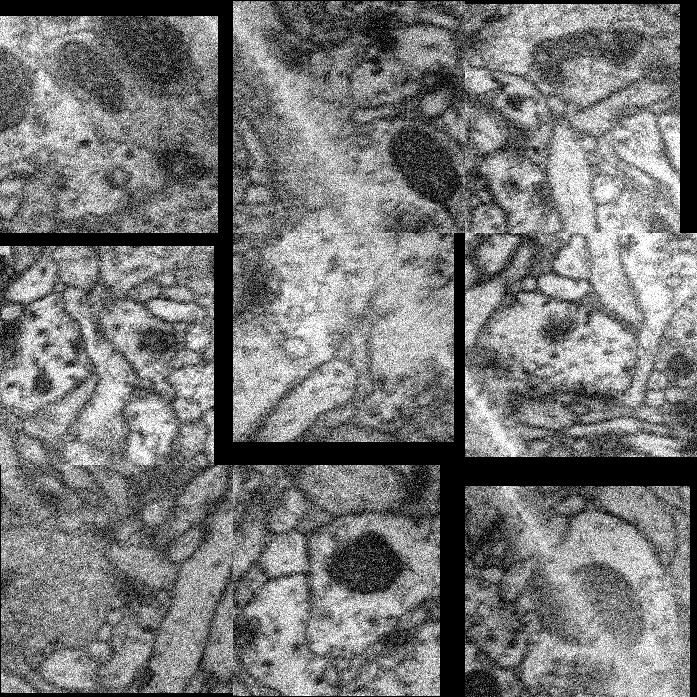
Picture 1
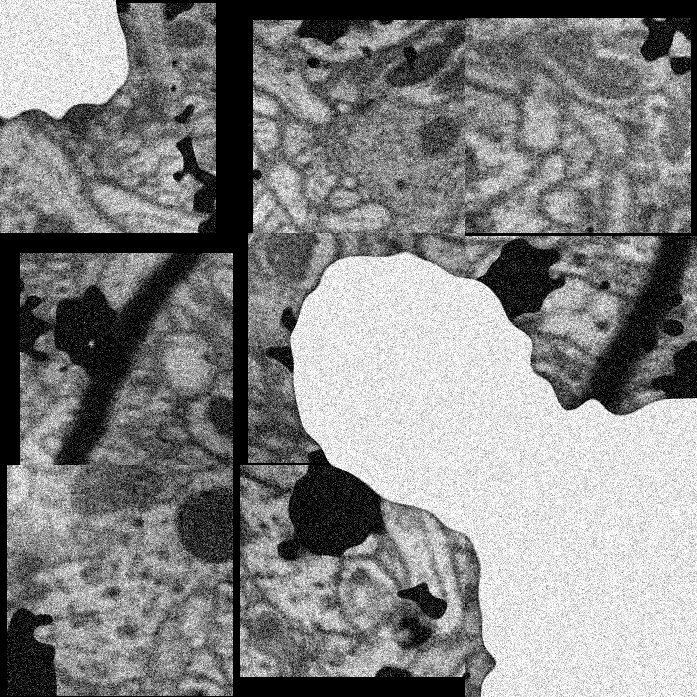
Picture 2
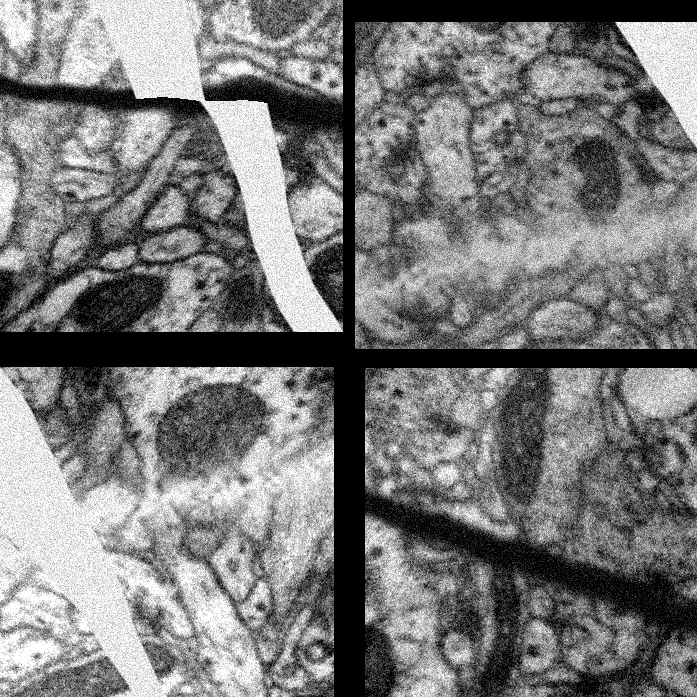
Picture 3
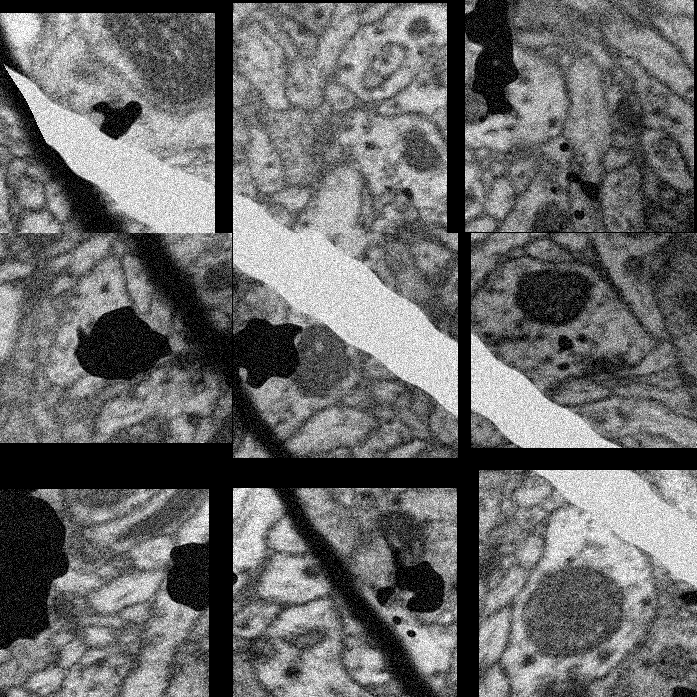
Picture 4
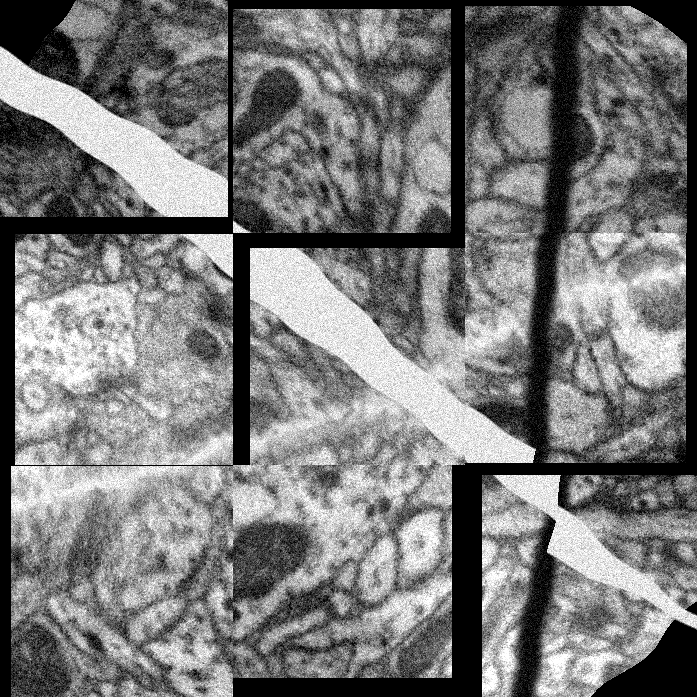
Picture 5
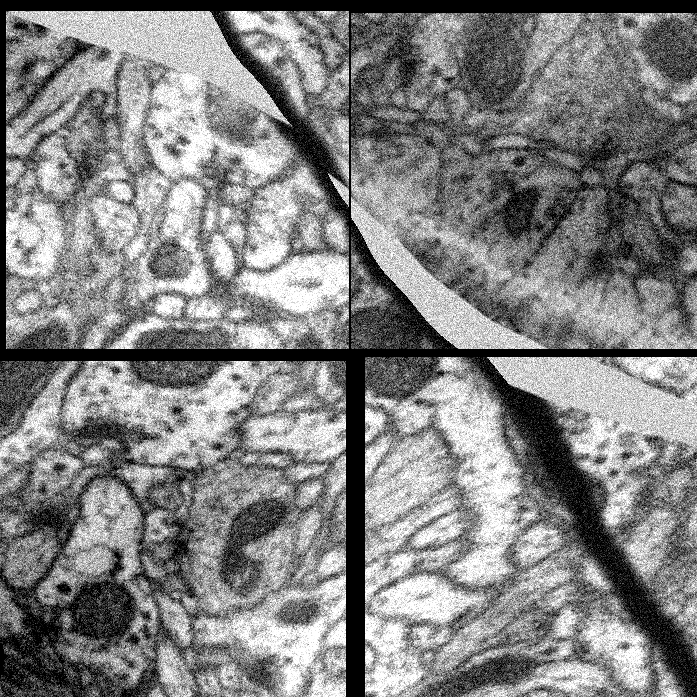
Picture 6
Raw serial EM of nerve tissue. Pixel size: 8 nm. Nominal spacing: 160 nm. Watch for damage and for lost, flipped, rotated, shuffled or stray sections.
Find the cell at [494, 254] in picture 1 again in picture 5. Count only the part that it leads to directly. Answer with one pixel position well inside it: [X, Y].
[420, 534]

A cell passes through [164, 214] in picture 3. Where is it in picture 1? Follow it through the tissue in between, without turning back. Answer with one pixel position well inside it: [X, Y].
[488, 226]

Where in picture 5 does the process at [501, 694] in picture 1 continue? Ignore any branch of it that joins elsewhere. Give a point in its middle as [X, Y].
[606, 186]

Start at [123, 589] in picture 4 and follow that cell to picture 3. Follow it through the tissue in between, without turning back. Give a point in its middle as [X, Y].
[233, 562]

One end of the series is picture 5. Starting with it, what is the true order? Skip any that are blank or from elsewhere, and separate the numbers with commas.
5, 2, 1, 4, 6, 3

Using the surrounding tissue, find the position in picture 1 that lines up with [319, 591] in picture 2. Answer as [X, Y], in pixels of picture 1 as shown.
[335, 617]

